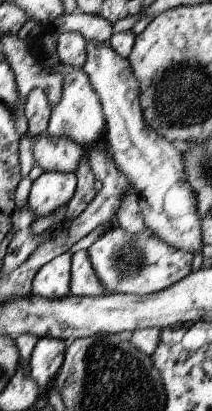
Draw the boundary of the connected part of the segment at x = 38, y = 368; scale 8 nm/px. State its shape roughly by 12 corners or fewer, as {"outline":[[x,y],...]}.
{"outline":[[39,338],[29,375],[42,390],[59,373],[67,345]]}

